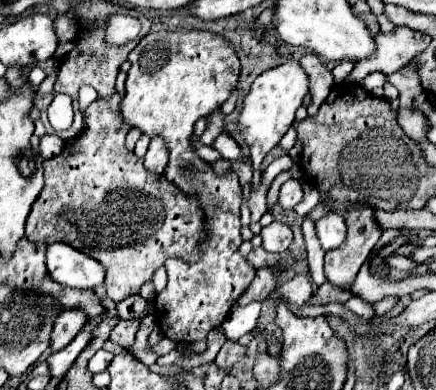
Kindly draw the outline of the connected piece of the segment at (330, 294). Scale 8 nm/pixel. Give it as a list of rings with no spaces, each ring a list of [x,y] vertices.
[[[325,282],[318,288],[317,294],[309,299],[308,304],[326,305],[332,302],[343,304],[353,296],[356,295],[350,290],[343,290],[342,288],[329,284],[329,282]]]

